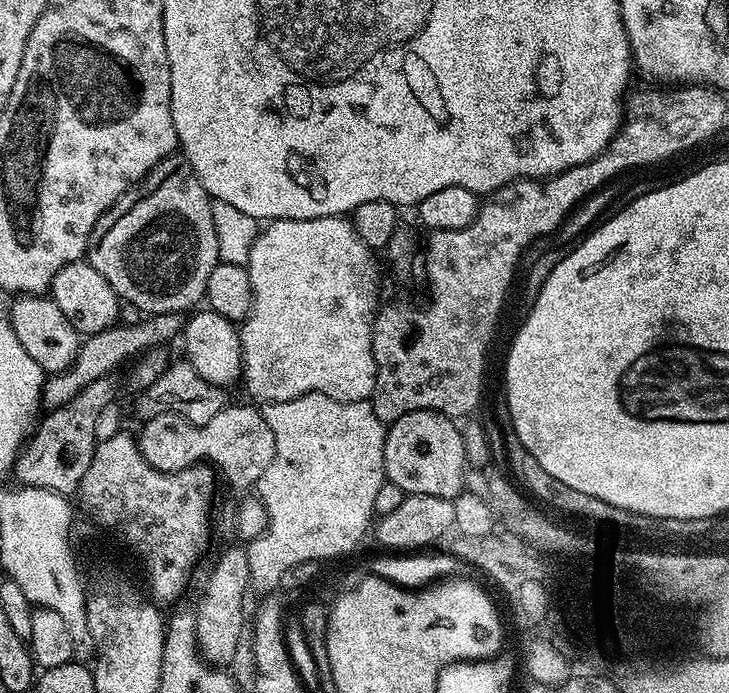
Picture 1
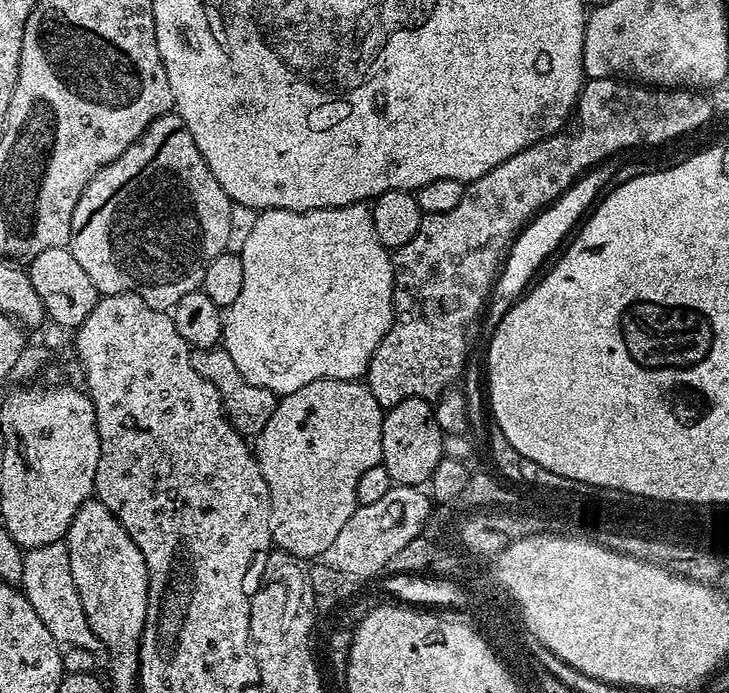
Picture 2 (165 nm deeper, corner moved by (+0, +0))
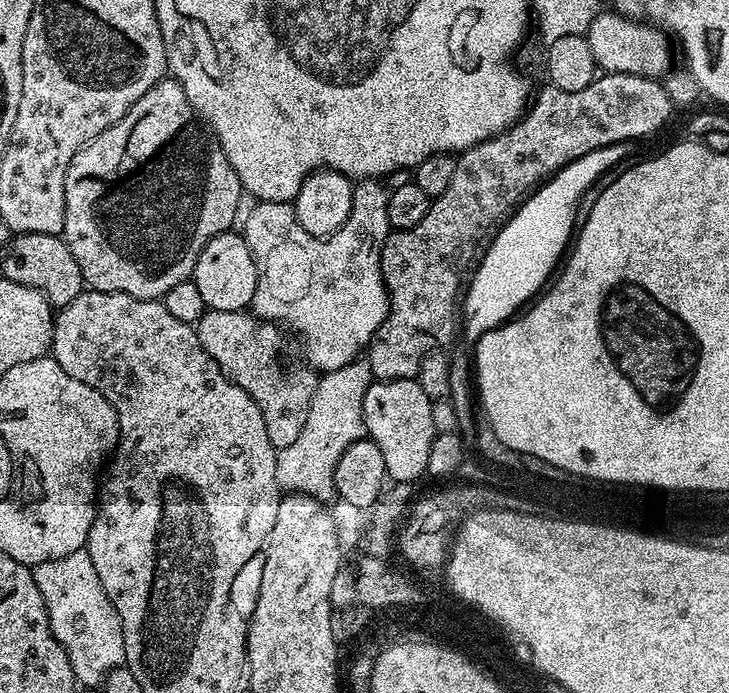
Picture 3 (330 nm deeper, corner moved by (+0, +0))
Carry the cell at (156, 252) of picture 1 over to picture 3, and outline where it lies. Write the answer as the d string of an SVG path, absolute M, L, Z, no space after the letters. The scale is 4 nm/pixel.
M171 78L160 80L150 90L146 90L146 94L142 94L142 98L138 98L138 102L130 106L130 110L121 120L114 122L114 126L102 130L98 138L94 138L84 145L78 154L74 154L66 170L64 185L66 186L66 210L62 238L68 243L70 254L74 254L74 262L78 262L82 270L85 285L98 292L130 294L139 300L160 300L166 294L166 290L178 286L178 282L189 280L198 262L198 254L202 254L206 242L232 228L234 209L238 207L238 198L242 191L238 174L234 174L234 166L230 166L218 138L196 115L180 83Z

